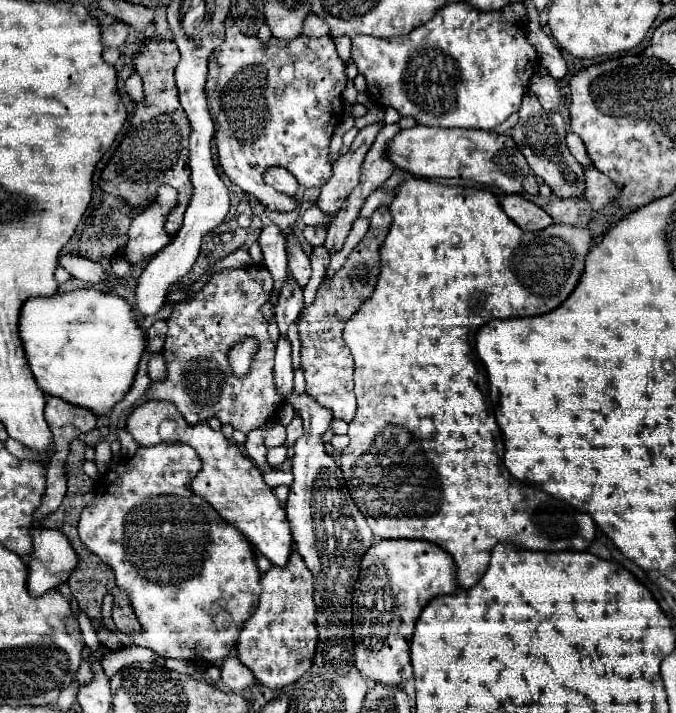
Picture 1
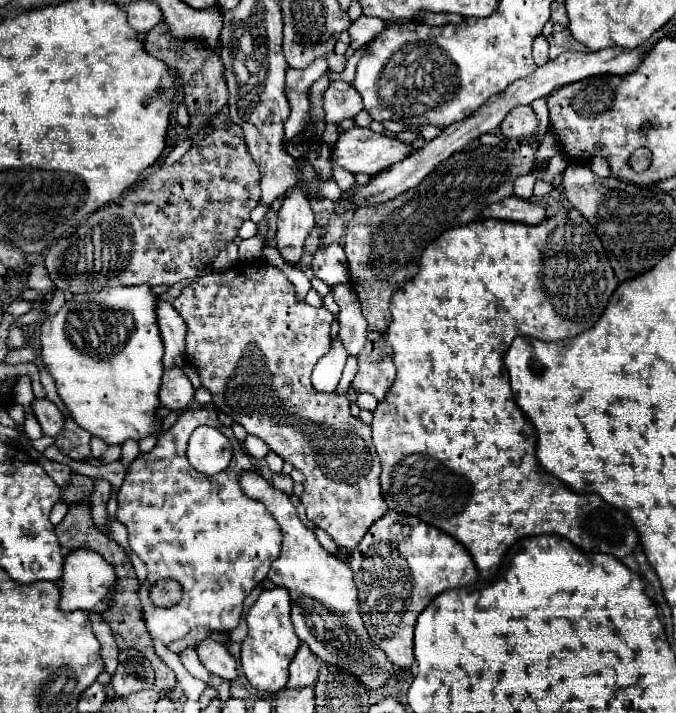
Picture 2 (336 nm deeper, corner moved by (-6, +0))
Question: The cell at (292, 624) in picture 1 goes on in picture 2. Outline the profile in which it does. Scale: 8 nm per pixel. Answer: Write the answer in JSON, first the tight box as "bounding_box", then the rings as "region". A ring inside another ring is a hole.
{"bounding_box":[241,587,301,695],"region":[[[273,587],[269,591],[263,591],[247,613],[249,635],[241,643],[241,665],[243,665],[243,673],[249,681],[249,685],[257,691],[275,695],[277,691],[285,689],[285,685],[287,685],[289,663],[295,657],[297,647],[301,643],[293,631],[289,611],[291,611],[289,591],[283,587]]]}

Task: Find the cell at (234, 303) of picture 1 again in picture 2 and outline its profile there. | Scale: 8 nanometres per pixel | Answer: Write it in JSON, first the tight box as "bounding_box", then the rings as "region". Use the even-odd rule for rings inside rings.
{"bounding_box":[173,261,387,551],"region":[[[269,261],[235,265],[227,271],[197,277],[181,291],[173,307],[189,327],[185,353],[197,369],[203,387],[211,391],[215,407],[243,425],[249,435],[263,439],[271,451],[307,477],[301,495],[307,519],[327,531],[339,547],[353,551],[367,529],[385,515],[387,503],[381,495],[381,465],[371,441],[371,427],[347,411],[347,395],[319,393],[311,385],[313,365],[331,347],[329,325],[333,315],[323,307],[315,309],[299,303],[291,281]]]}

